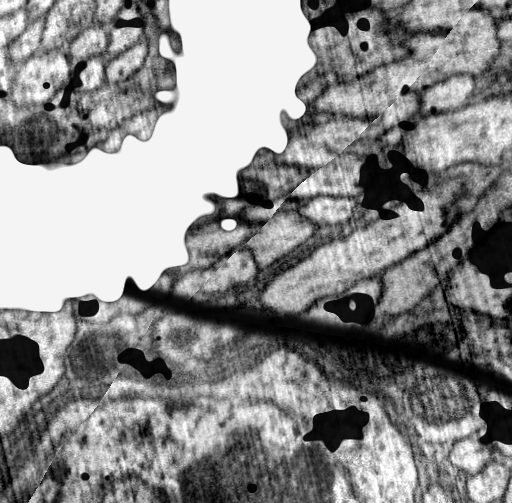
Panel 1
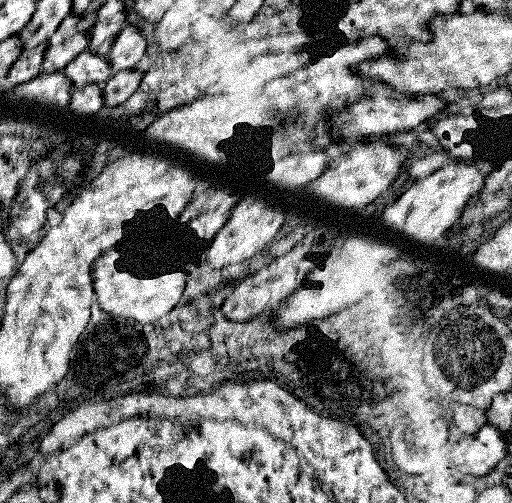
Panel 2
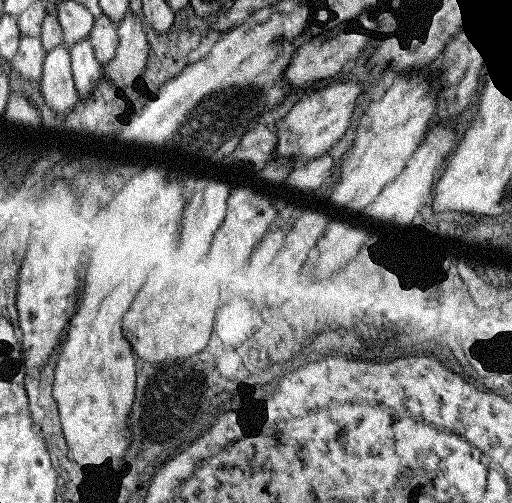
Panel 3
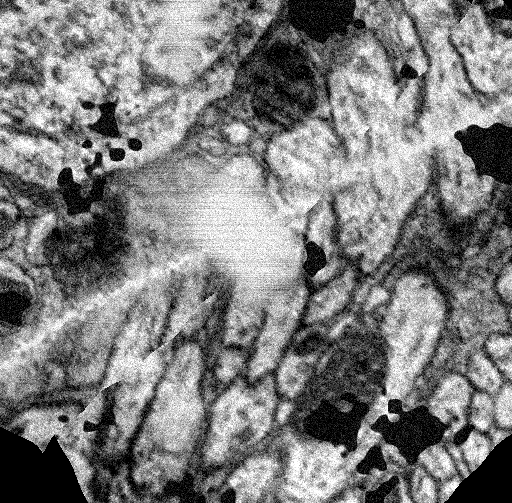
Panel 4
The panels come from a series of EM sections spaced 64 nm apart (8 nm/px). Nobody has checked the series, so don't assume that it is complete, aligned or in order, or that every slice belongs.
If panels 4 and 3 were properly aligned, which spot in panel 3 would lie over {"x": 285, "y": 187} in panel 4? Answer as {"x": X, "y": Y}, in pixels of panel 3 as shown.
{"x": 202, "y": 294}

